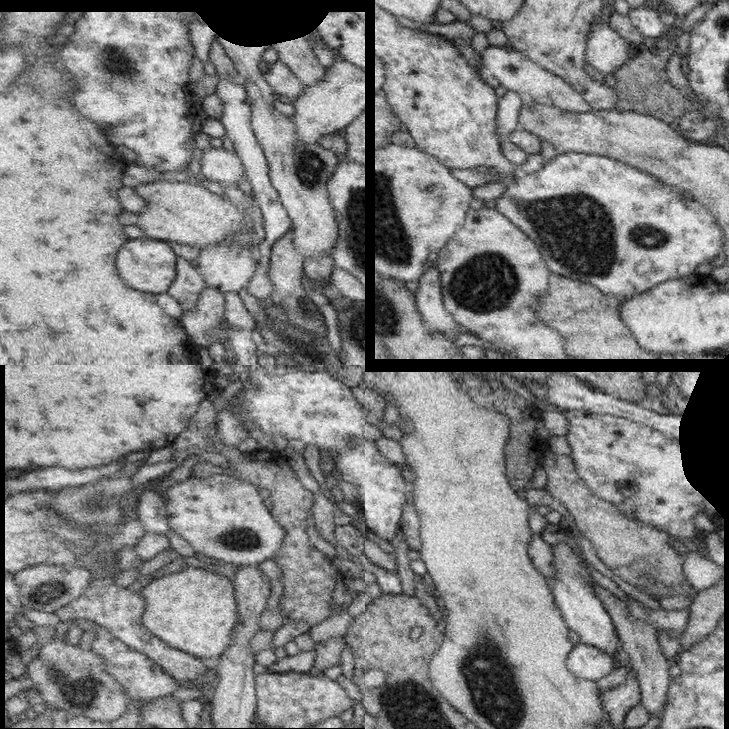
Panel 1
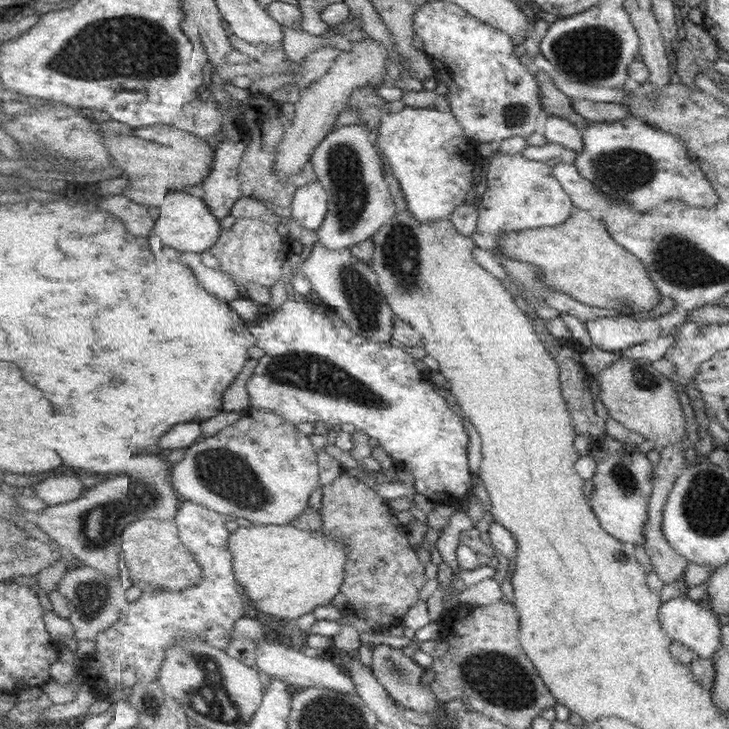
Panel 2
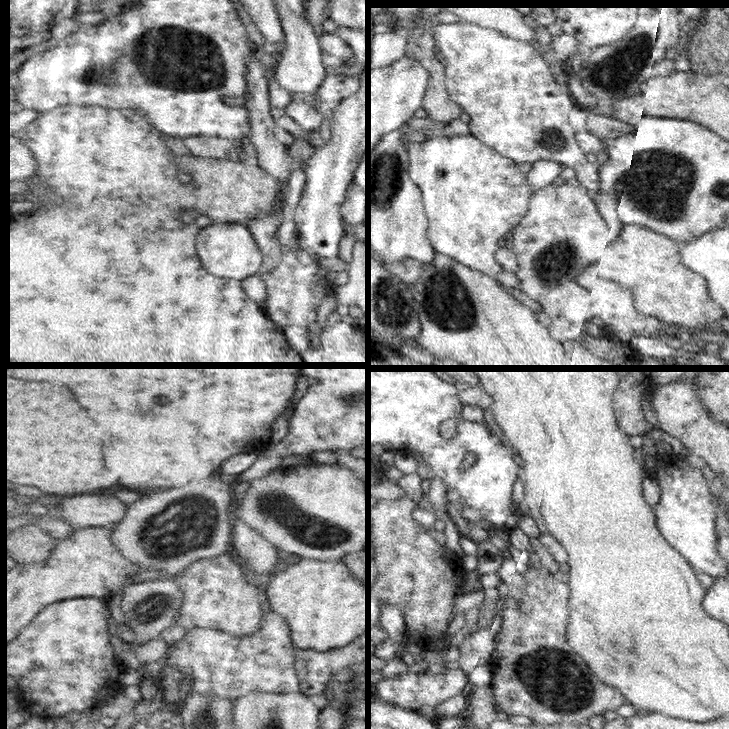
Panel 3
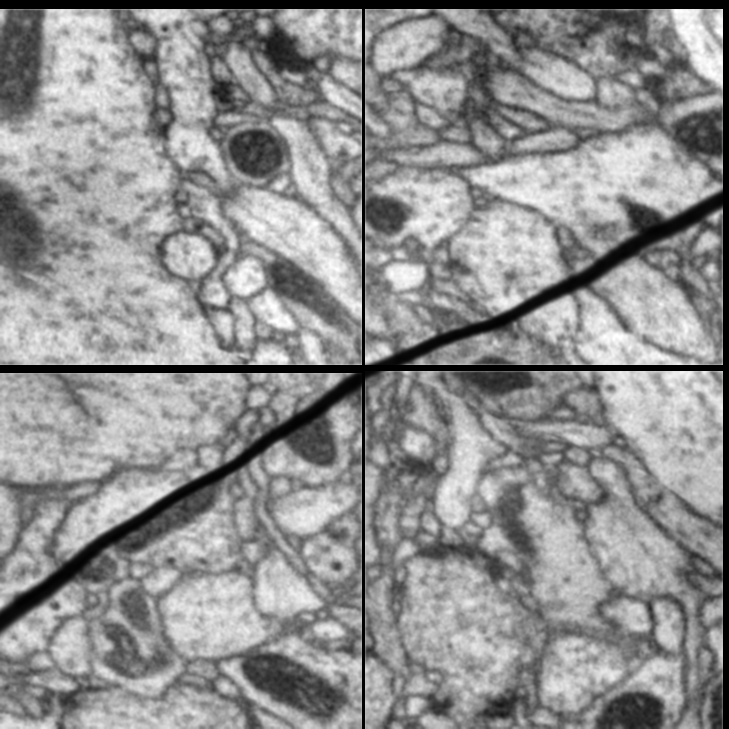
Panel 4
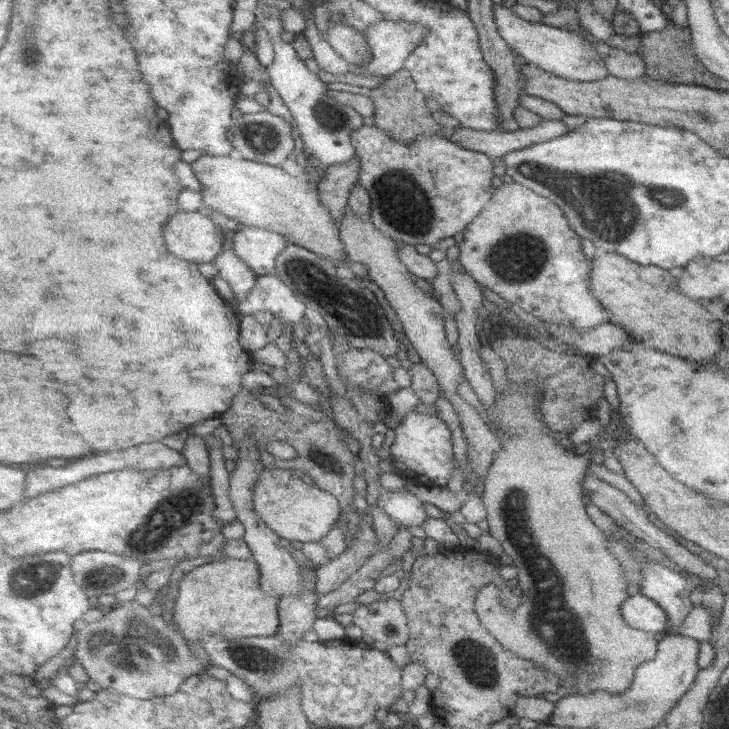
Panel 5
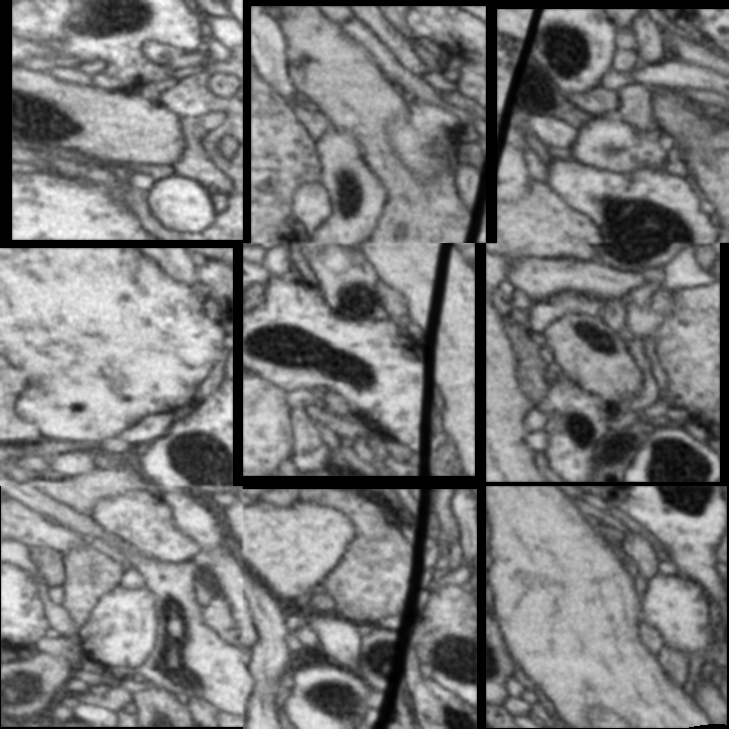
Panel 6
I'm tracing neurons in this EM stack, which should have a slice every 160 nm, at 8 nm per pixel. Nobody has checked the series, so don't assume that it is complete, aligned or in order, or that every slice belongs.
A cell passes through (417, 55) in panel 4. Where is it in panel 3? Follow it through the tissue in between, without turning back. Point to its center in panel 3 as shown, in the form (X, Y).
(387, 98)

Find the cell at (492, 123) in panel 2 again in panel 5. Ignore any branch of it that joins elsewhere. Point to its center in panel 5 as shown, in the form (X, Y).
(450, 68)

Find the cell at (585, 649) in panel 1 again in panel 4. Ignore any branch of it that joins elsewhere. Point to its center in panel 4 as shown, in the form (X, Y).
(634, 615)

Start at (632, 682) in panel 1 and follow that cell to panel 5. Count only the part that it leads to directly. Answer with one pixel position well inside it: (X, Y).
(657, 688)

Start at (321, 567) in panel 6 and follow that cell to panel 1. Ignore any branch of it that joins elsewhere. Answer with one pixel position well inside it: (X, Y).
(195, 612)

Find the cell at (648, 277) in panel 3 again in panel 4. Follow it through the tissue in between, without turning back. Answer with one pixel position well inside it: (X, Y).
(660, 310)

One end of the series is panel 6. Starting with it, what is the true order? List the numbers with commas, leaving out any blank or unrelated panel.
6, 2, 3, 1, 5, 4

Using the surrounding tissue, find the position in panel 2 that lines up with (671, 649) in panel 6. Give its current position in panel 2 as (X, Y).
(700, 678)

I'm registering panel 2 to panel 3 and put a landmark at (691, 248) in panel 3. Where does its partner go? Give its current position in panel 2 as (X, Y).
(647, 246)

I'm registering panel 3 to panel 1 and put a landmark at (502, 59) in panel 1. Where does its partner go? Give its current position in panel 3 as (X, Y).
(555, 43)

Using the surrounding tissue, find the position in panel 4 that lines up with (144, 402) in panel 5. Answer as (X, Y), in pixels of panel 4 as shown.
(156, 425)

